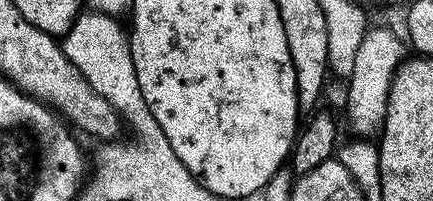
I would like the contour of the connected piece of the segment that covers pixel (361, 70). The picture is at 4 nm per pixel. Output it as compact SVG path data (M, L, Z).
M370 27L367 28L359 49L356 50L356 63L348 78L350 86L346 89L346 117L350 120L351 127L362 137L368 136L369 133L377 134L386 117L390 84L398 66L404 60L404 54L402 54L403 38L399 37L390 29Z

